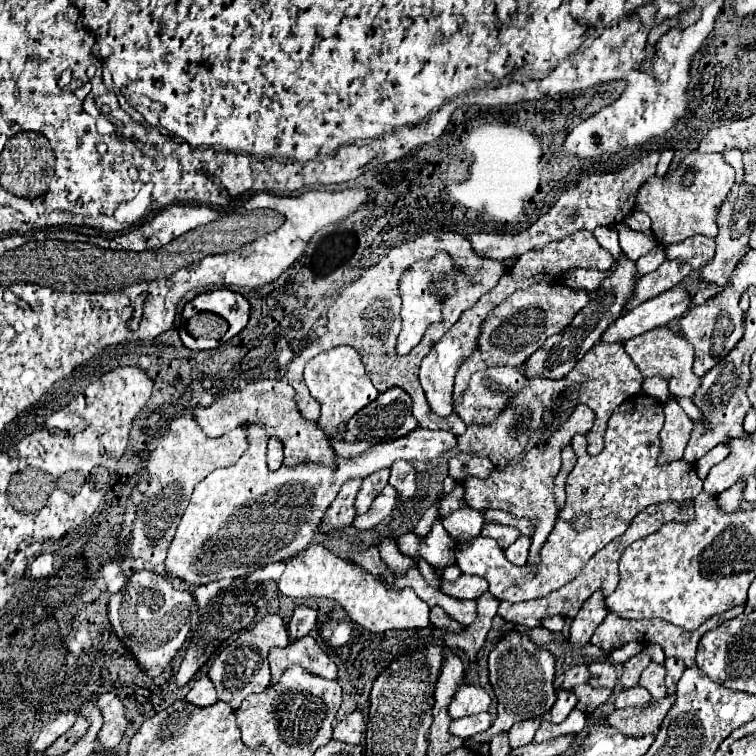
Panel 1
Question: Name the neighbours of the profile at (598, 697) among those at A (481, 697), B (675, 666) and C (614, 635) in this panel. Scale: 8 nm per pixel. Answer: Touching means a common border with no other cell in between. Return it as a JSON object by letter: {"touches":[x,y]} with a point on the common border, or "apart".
{"A":"apart","B":"apart","C":"apart"}

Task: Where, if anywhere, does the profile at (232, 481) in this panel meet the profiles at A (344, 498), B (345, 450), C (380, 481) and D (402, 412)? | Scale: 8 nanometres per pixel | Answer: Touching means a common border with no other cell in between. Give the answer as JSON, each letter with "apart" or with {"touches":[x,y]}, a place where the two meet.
{"A":{"touches":[336,495]},"B":{"touches":[354,455]},"C":{"touches":[376,471]},"D":{"touches":[395,438]}}

